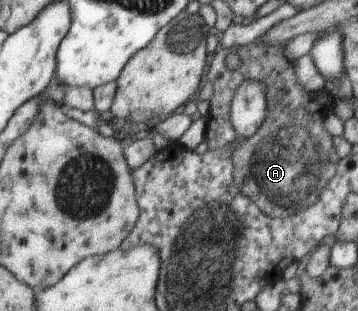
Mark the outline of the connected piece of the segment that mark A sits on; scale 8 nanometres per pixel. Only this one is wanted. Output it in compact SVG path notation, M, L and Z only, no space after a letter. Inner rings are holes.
M260 38L248 45L222 48L211 57L206 80L212 84L214 94L206 120L204 141L208 150L220 151L235 139L230 123L230 103L234 91L245 81L258 81L264 85L266 112L264 121L255 134L232 147L234 185L242 195L262 214L288 217L301 209L306 209L318 201L318 195L325 189L334 175L334 167L340 157L332 149L332 139L322 127L322 111L330 107L316 101L315 94L304 91L296 83L293 61L282 55L284 46L264 45ZM227 55L237 55L241 62L235 70L224 66ZM318 115L318 117L310 117Z

